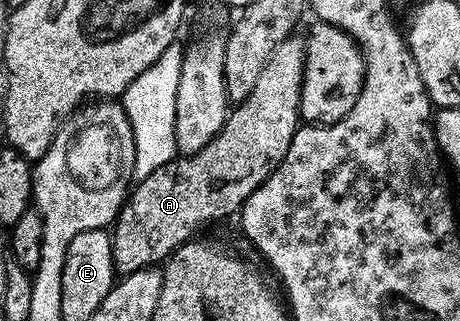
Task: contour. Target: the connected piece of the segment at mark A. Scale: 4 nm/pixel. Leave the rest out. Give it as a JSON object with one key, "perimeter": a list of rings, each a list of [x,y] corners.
{"perimeter":[[[292,34],[287,36],[283,42],[270,54],[269,60],[261,70],[261,76],[257,79],[257,84],[253,87],[252,93],[249,94],[243,103],[236,103],[230,109],[229,115],[223,124],[223,128],[216,134],[215,137],[201,150],[191,155],[176,155],[175,159],[165,162],[165,166],[157,166],[157,170],[153,170],[153,174],[142,177],[138,181],[139,185],[132,187],[128,191],[126,199],[123,201],[123,207],[119,209],[118,216],[113,221],[113,229],[110,233],[111,238],[111,253],[113,254],[113,262],[115,263],[116,273],[120,277],[133,274],[134,271],[139,271],[142,268],[150,268],[152,266],[159,266],[166,261],[167,257],[180,248],[181,245],[187,243],[196,235],[198,228],[205,224],[211,224],[214,220],[223,220],[226,216],[231,216],[242,209],[245,201],[251,197],[253,190],[257,190],[269,178],[269,174],[273,174],[273,170],[277,170],[277,166],[285,158],[285,154],[289,150],[289,142],[293,142],[293,134],[296,128],[300,127],[301,117],[299,114],[299,91],[301,90],[301,82],[303,81],[303,63],[305,62],[305,46],[306,39],[302,35]]]}

